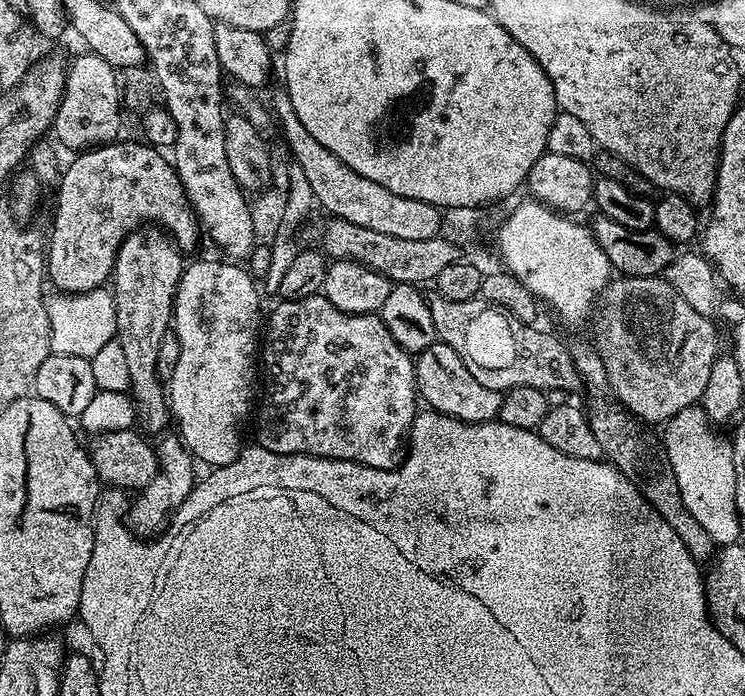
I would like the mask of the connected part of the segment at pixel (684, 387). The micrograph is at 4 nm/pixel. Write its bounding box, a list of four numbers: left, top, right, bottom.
[595,274,718,426]

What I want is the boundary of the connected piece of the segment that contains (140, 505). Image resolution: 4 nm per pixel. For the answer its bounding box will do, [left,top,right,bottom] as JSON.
[126,434,198,538]

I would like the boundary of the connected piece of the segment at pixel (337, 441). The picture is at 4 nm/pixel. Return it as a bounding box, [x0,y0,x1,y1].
[254,294,418,470]

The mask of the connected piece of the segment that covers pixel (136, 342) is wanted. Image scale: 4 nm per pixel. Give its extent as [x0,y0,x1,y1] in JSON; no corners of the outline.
[112,225,184,434]

